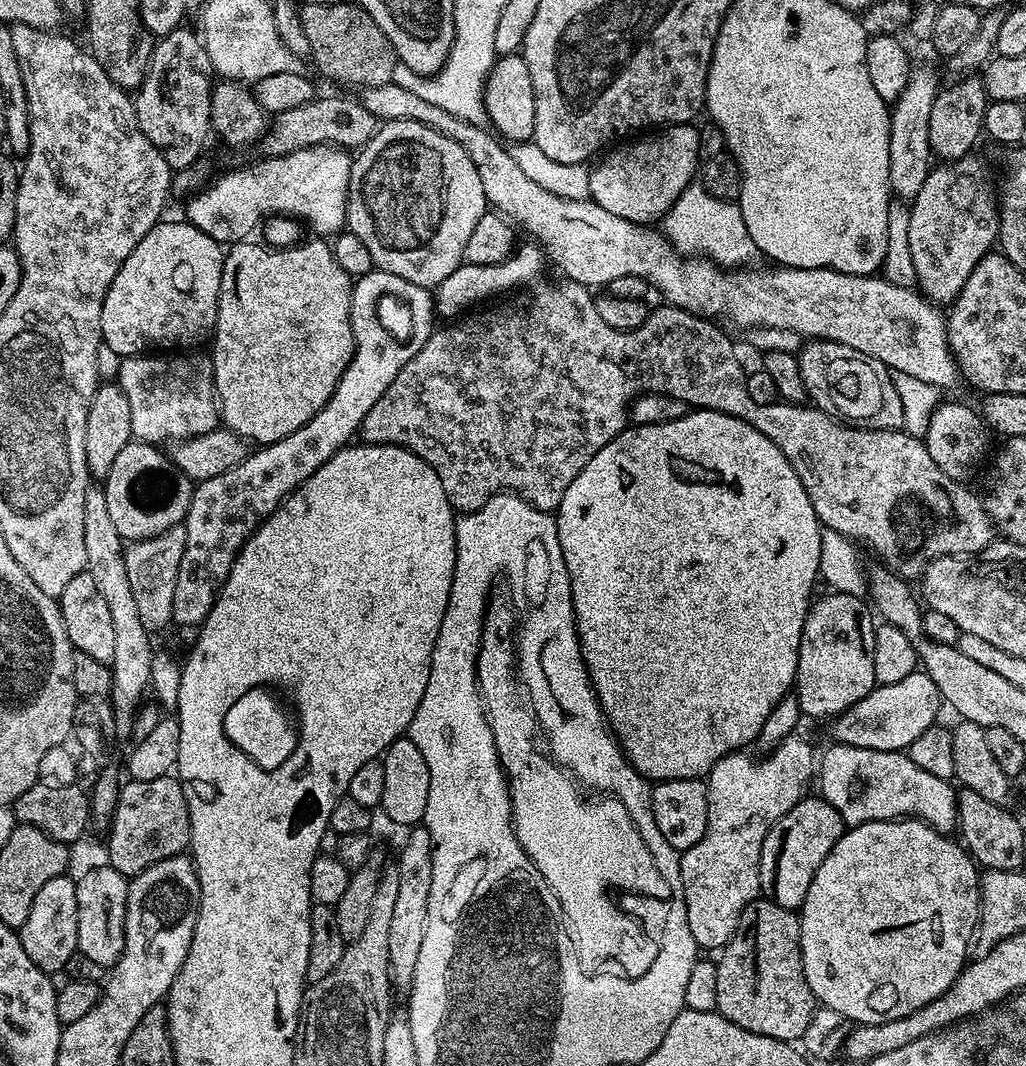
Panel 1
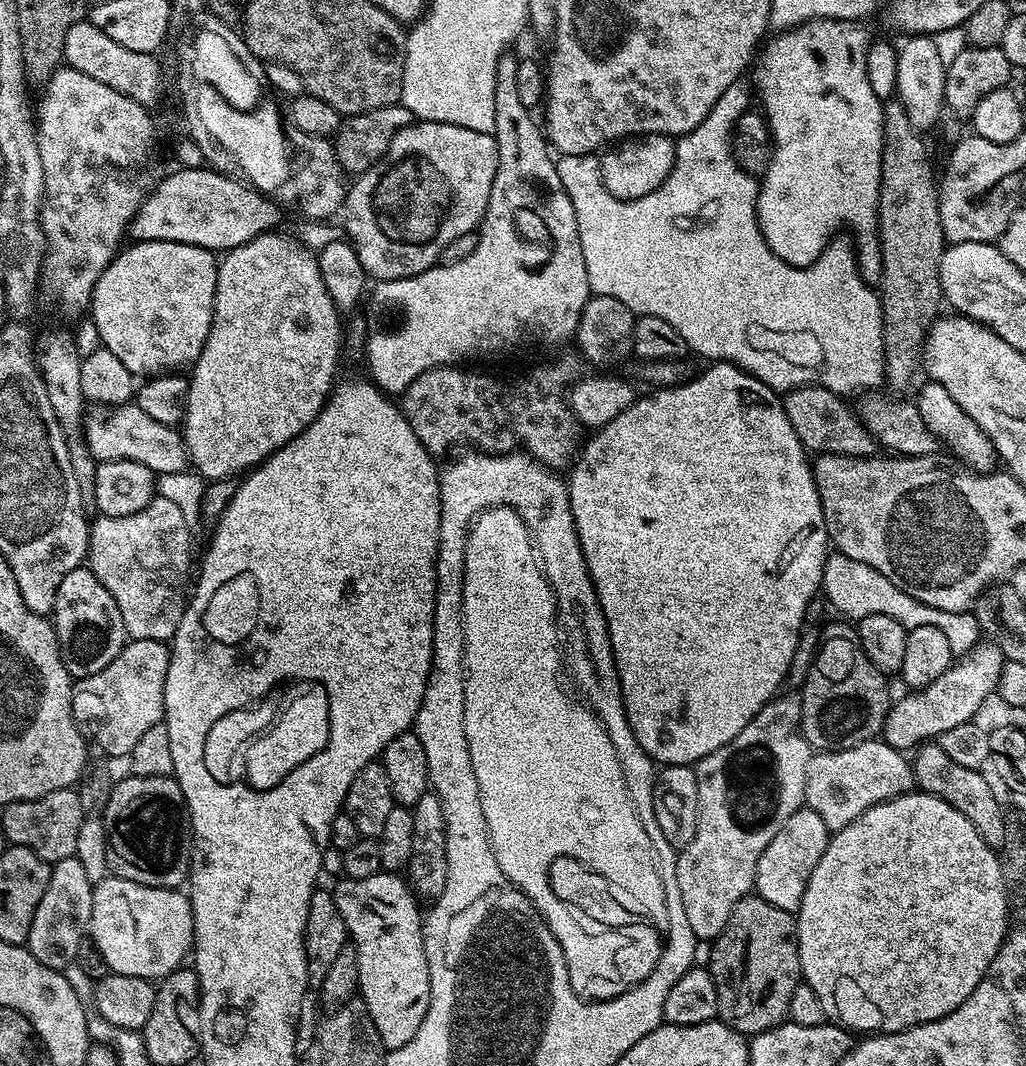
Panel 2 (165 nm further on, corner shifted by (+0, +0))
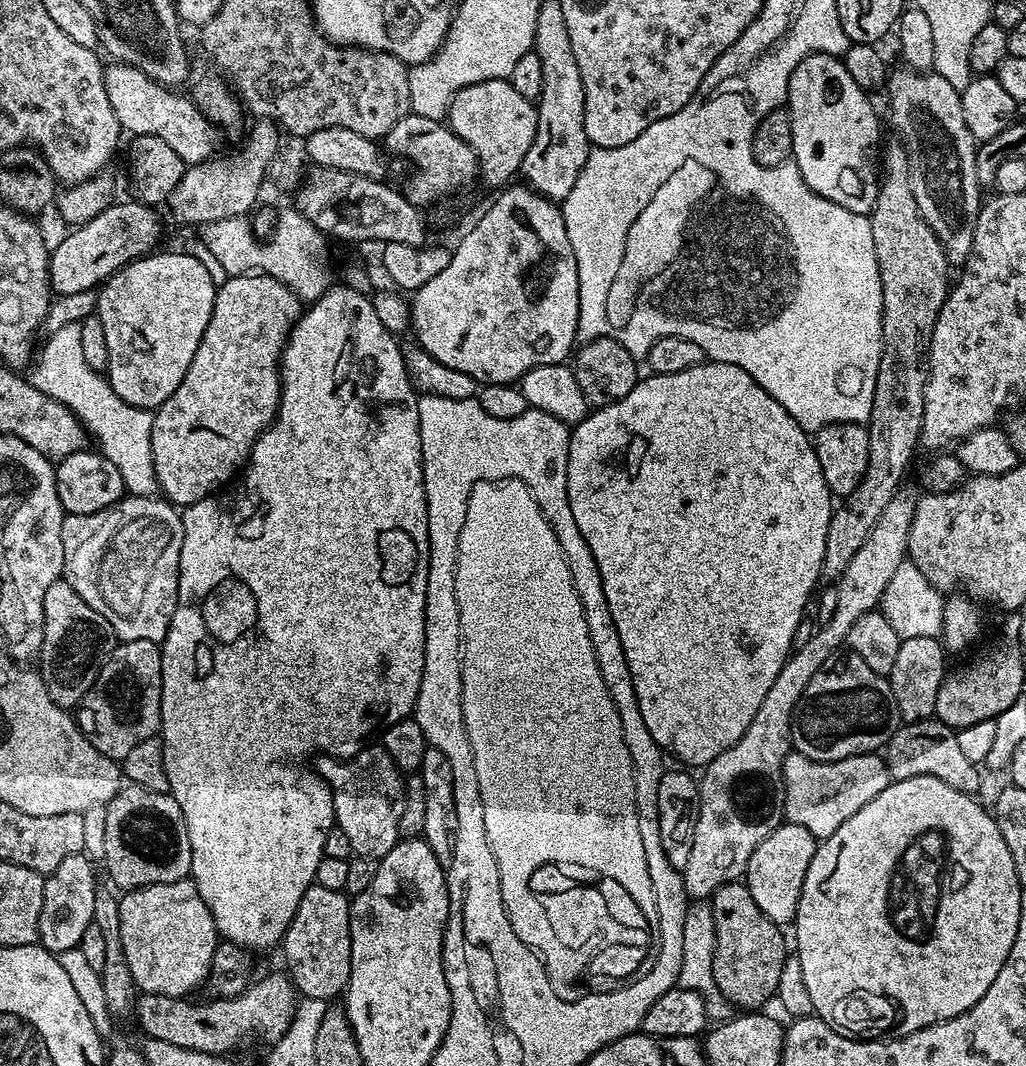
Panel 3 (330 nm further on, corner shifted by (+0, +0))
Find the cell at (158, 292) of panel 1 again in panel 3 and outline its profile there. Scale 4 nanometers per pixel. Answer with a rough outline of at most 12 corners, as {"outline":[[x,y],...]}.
{"outline":[[187,251],[142,256],[98,289],[109,386],[155,410],[214,310]]}

